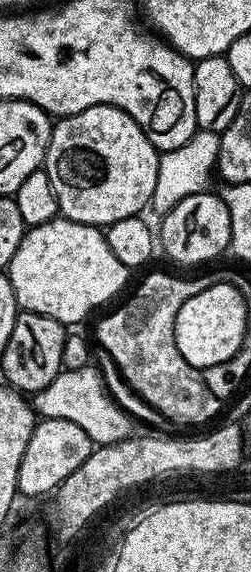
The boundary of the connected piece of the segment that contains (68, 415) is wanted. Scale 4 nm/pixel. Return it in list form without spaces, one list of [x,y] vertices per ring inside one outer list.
[[[90,365],[74,371],[62,370],[51,385],[32,396],[33,409],[41,419],[62,418],[63,421],[79,425],[87,437],[91,437],[94,445],[118,443],[130,438],[133,423],[128,413],[105,392],[105,383],[95,367]]]

